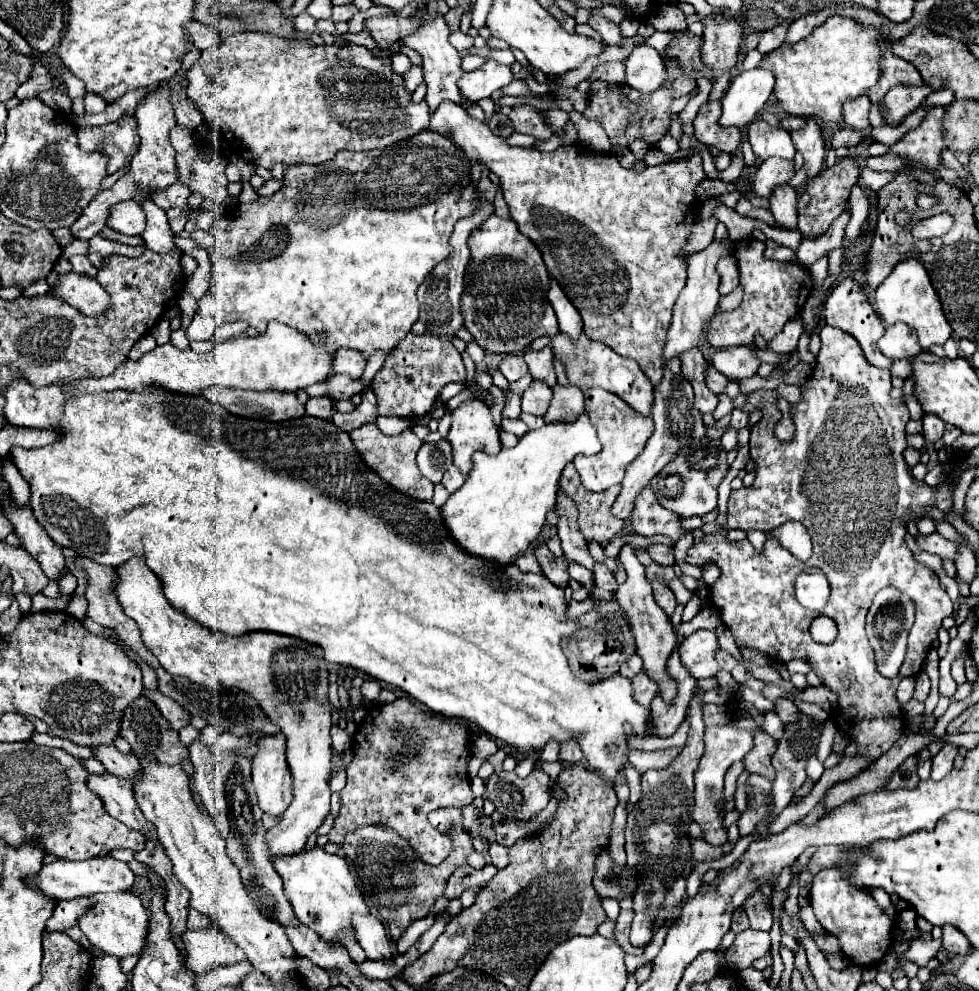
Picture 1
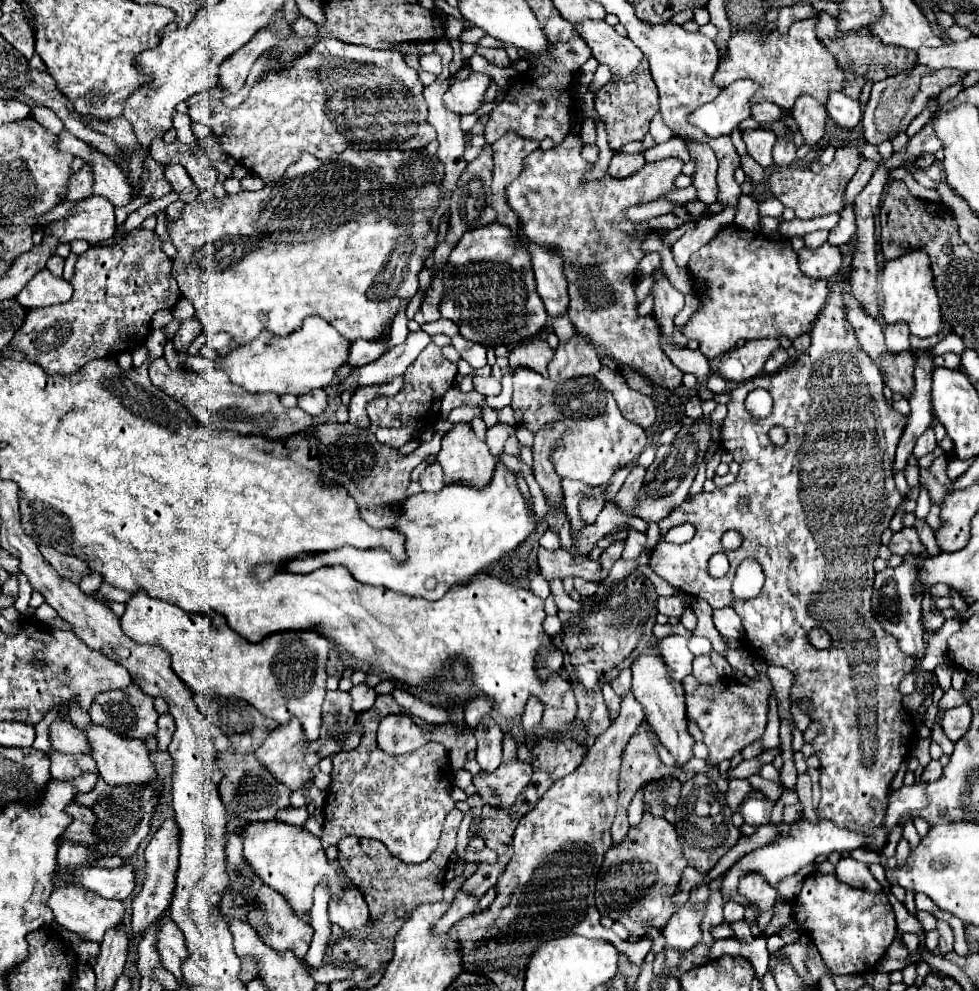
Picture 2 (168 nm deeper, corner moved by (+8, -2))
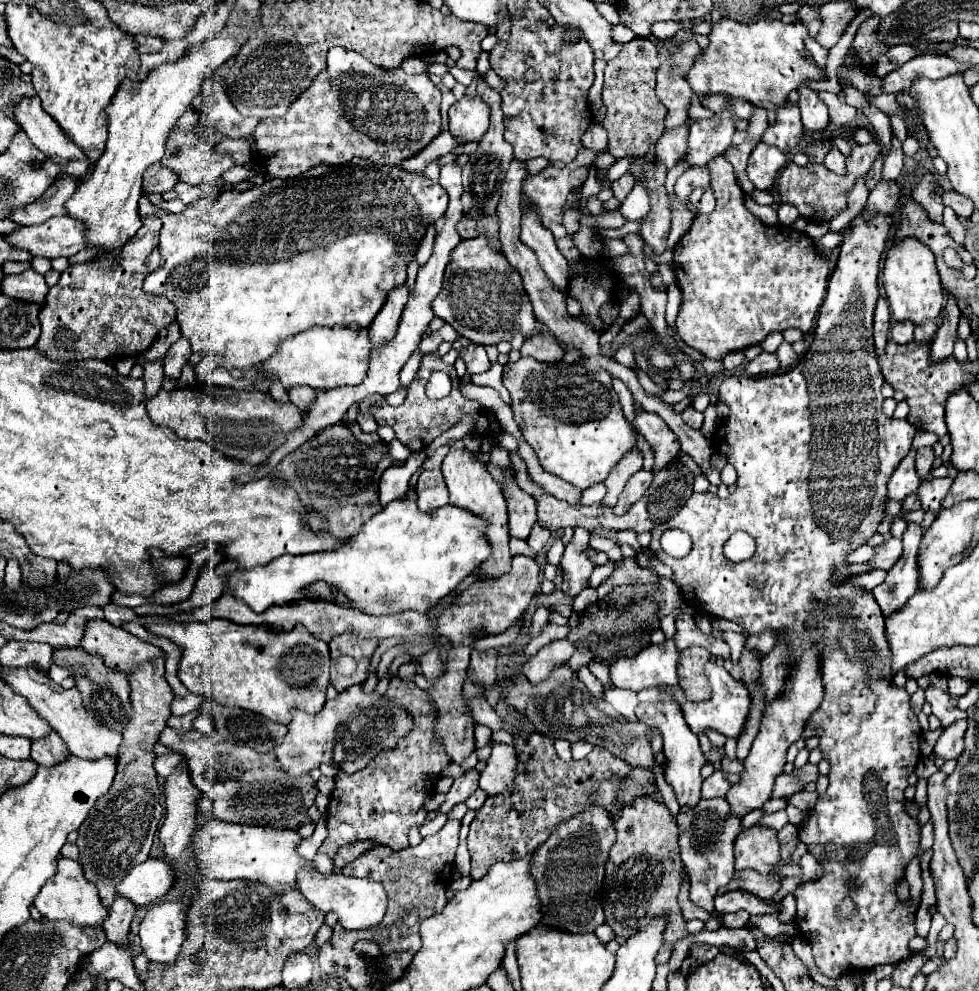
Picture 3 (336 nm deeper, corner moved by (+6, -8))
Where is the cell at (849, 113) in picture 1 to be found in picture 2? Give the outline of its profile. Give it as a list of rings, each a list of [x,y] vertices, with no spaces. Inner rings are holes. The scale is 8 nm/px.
[[[830,92],[826,100],[826,110],[832,120],[844,128],[854,128],[862,120],[860,104],[842,92]]]

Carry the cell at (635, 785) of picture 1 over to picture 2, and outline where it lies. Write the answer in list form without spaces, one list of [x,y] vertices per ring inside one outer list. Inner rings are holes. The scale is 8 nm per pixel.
[[[609,683],[602,686],[602,694],[609,711],[619,715],[621,698],[614,692]]]

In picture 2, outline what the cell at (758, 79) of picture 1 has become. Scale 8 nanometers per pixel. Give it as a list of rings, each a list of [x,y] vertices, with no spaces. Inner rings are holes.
[[[750,80],[732,82],[714,98],[714,102],[708,102],[688,114],[688,124],[700,128],[710,138],[730,134],[744,118],[750,116],[752,94],[756,90],[758,84]]]

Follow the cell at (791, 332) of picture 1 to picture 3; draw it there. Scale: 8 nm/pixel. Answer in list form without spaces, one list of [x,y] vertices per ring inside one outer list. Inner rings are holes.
[[[762,352],[758,354],[754,360],[746,362],[744,364],[744,372],[750,374],[750,376],[762,376],[762,374],[774,374],[778,370],[778,358],[776,354],[768,354],[768,352]]]

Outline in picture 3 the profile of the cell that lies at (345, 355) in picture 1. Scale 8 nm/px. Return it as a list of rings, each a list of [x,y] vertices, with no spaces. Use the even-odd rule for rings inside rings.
[[[406,286],[396,288],[388,294],[388,300],[386,300],[384,308],[380,310],[380,314],[374,318],[372,326],[368,328],[370,342],[374,346],[382,344],[382,342],[390,342],[396,336],[396,326],[400,324],[400,316],[404,312],[406,302],[408,302]]]

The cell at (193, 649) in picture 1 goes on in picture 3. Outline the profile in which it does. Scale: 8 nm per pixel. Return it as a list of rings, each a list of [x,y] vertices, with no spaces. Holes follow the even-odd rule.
[[[212,618],[210,622],[174,622],[174,620],[158,622],[158,624],[150,624],[148,632],[154,636],[168,638],[170,642],[182,648],[178,678],[190,692],[206,700],[208,700],[208,686],[204,686],[204,676],[208,676],[210,680],[210,700],[222,706],[238,706],[244,710],[258,712],[278,724],[288,724],[290,710],[294,708],[304,710],[308,714],[318,714],[324,708],[328,674],[330,674],[328,644],[322,640],[316,640],[302,626],[294,628],[292,632],[274,634],[266,626],[242,626],[230,620]]]

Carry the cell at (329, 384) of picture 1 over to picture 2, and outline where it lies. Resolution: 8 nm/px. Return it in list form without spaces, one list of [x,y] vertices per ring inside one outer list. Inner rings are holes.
[[[422,330],[418,332],[410,332],[404,344],[398,344],[394,348],[390,348],[386,354],[382,354],[382,358],[378,358],[376,362],[370,362],[366,366],[360,366],[356,370],[354,376],[350,376],[348,380],[344,380],[338,390],[358,390],[360,386],[370,386],[370,384],[382,384],[388,382],[396,376],[402,376],[406,372],[406,368],[416,360],[416,356],[430,344],[430,336]]]

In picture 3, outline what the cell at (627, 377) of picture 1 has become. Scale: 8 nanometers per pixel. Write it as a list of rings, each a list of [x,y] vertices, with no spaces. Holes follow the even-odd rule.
[[[638,408],[632,424],[638,434],[644,436],[654,448],[654,472],[676,458],[676,454],[680,452],[680,444],[676,440],[676,434],[668,428],[668,424],[664,424],[664,420],[660,420],[660,416]]]

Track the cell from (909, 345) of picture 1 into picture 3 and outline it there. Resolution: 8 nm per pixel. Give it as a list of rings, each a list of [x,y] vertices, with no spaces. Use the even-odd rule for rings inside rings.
[[[898,322],[894,324],[892,328],[892,340],[896,344],[908,344],[912,340],[912,334],[914,334],[914,324],[912,322]]]

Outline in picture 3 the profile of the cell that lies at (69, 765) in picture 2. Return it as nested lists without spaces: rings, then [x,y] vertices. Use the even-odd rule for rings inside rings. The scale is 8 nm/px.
[[[52,732],[48,738],[32,742],[32,760],[36,760],[40,766],[52,768],[52,764],[60,764],[64,756],[70,756],[70,752],[56,732]]]

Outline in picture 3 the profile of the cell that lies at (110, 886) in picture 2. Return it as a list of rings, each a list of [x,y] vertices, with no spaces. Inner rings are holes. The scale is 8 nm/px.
[[[148,858],[132,868],[132,872],[116,886],[116,896],[136,906],[150,904],[164,896],[174,884],[174,868],[160,858]]]

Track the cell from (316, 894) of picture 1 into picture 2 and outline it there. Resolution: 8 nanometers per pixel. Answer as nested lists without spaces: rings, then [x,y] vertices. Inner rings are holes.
[[[270,820],[270,822],[250,822],[248,826],[242,826],[236,832],[244,840],[242,856],[248,862],[248,866],[266,886],[282,894],[296,914],[310,912],[312,892],[320,880],[330,884],[332,894],[338,894],[342,890],[338,870],[334,868],[332,862],[328,862],[320,840],[306,828]]]

